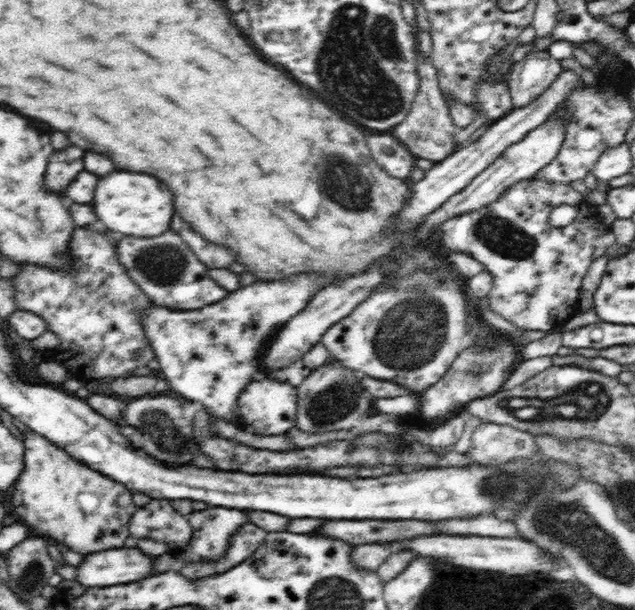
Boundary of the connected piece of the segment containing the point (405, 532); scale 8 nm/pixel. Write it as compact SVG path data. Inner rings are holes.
M327 521L325 527L319 529L319 533L323 535L329 535L329 537L335 537L341 541L347 541L347 543L377 543L383 541L397 542L399 540L419 537L419 536L435 536L440 533L436 533L436 527L432 525L432 521Z

